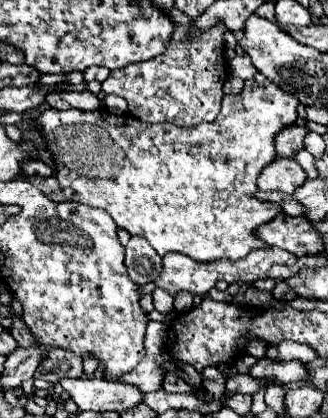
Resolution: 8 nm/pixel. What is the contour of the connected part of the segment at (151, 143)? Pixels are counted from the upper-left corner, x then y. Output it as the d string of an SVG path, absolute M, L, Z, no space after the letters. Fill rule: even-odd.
M258 74L256 78L246 80L246 86L244 86L244 90L240 94L222 98L222 110L220 110L220 114L218 114L218 118L214 122L202 122L202 124L198 124L194 128L180 128L180 126L166 126L166 124L148 124L148 122L142 122L142 120L134 118L132 114L116 116L116 114L112 114L108 110L86 112L86 110L78 110L78 108L70 108L70 110L64 110L64 112L50 108L42 116L38 116L38 120L34 124L38 124L42 128L44 138L46 138L46 146L48 146L48 150L52 152L52 156L56 160L58 180L62 180L64 186L70 186L76 192L76 196L74 196L76 202L106 210L120 228L128 230L130 234L144 236L150 242L150 246L160 256L164 256L164 252L180 252L180 254L186 254L186 256L194 258L196 262L212 262L212 260L220 260L220 258L226 258L226 256L230 260L238 260L238 258L244 258L254 248L266 248L266 242L262 242L256 236L256 228L266 224L266 222L270 222L270 220L274 220L282 212L278 210L278 206L274 206L270 202L258 200L256 198L256 188L252 188L252 186L246 188L246 184L252 184L252 180L258 178L262 168L278 158L278 154L274 150L274 138L276 138L276 134L280 130L284 130L286 126L292 126L296 122L296 118L298 118L296 116L296 106L298 106L298 98L294 94L288 94L288 92L280 90L266 76Z

